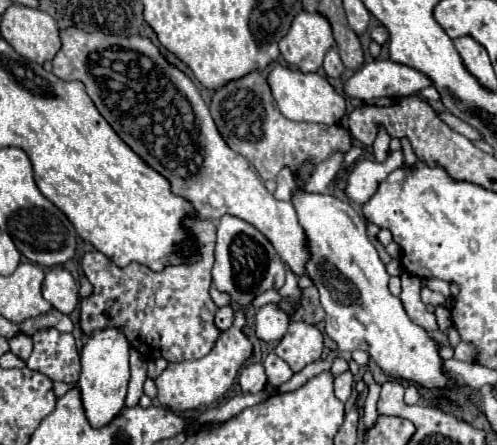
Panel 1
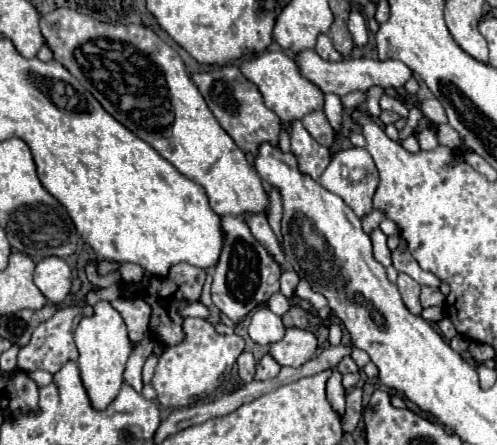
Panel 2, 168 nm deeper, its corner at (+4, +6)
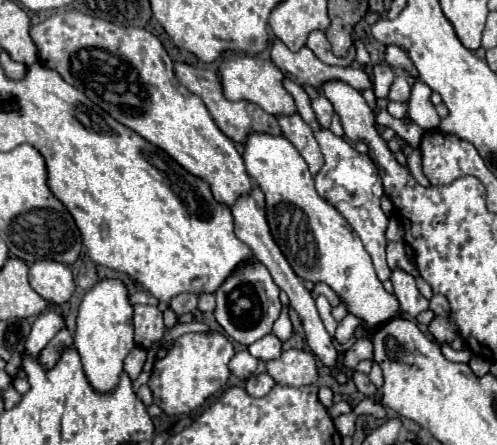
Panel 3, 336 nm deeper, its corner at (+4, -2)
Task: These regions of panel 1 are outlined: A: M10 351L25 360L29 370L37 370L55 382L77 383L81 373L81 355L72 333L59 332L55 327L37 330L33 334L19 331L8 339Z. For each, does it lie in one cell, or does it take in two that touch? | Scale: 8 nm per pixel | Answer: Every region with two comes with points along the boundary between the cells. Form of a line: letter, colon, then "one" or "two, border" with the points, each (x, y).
A: two, border (32, 334), (31, 352), (25, 361)

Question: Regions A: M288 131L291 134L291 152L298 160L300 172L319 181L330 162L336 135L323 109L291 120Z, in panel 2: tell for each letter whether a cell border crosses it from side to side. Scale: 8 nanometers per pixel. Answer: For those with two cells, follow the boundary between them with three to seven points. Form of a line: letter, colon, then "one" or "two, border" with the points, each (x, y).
A: two, border (301, 119), (301, 124), (305, 129), (320, 144), (331, 149)

